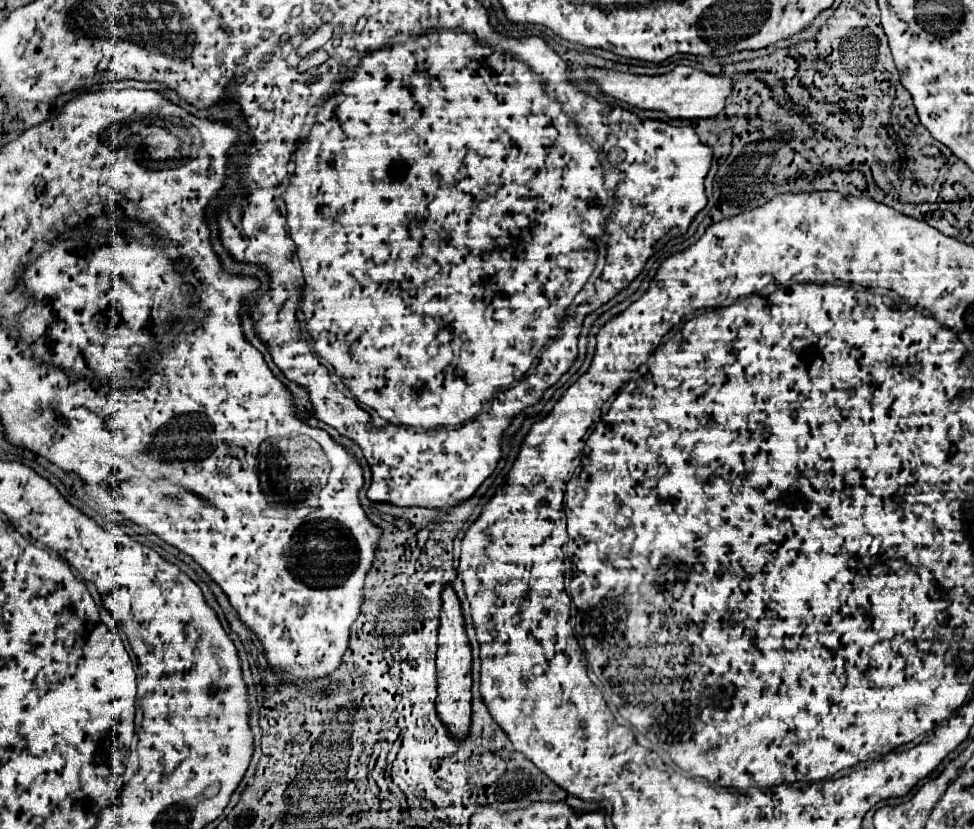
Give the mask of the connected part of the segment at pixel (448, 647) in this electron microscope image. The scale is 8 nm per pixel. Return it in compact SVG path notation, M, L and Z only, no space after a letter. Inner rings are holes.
M450 585L442 593L436 667L438 667L436 713L454 739L466 739L466 735L470 731L470 721L472 721L472 705L470 705L470 701L472 701L472 693L470 693L470 687L472 687L472 677L470 677L472 651L470 651L468 637L466 637L466 629L464 629L464 617L460 613L460 601Z

